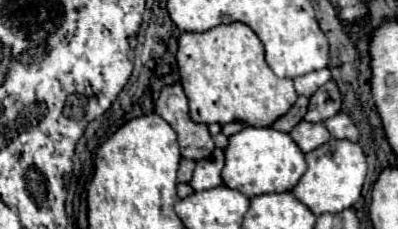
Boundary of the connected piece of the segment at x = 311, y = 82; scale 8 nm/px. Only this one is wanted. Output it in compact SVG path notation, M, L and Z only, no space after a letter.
M329 68L309 72L309 74L303 74L303 76L295 78L295 90L297 90L297 94L309 98L309 96L313 96L317 92L317 88L321 88L329 80L331 80L331 70Z

